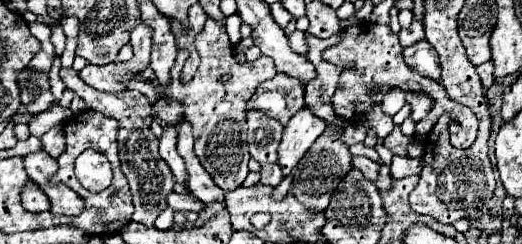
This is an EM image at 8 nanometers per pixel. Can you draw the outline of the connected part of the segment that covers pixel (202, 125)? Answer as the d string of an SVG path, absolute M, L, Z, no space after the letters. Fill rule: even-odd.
M208 18L206 26L200 34L196 34L196 50L202 58L194 80L188 84L182 84L180 70L184 66L184 50L178 50L174 68L170 70L170 86L158 86L154 88L162 92L164 96L178 98L184 104L184 118L194 128L194 152L200 158L202 166L208 170L212 180L224 190L236 190L246 174L248 174L248 160L250 154L246 150L246 102L256 92L258 84L272 78L276 74L274 62L266 56L260 56L254 62L236 62L230 38L226 34L226 28L222 22ZM222 76L228 76L226 82L222 82Z

